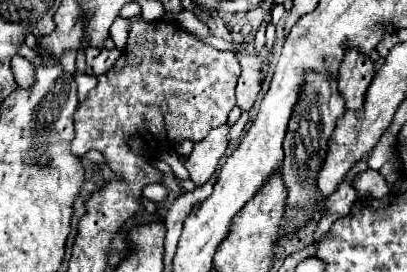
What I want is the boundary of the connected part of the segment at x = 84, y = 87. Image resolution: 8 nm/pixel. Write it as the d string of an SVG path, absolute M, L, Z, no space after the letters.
M84 52L78 54L76 66L78 66L78 72L74 74L74 80L76 80L76 84L78 84L78 100L84 100L86 94L96 86L96 78L84 74Z

